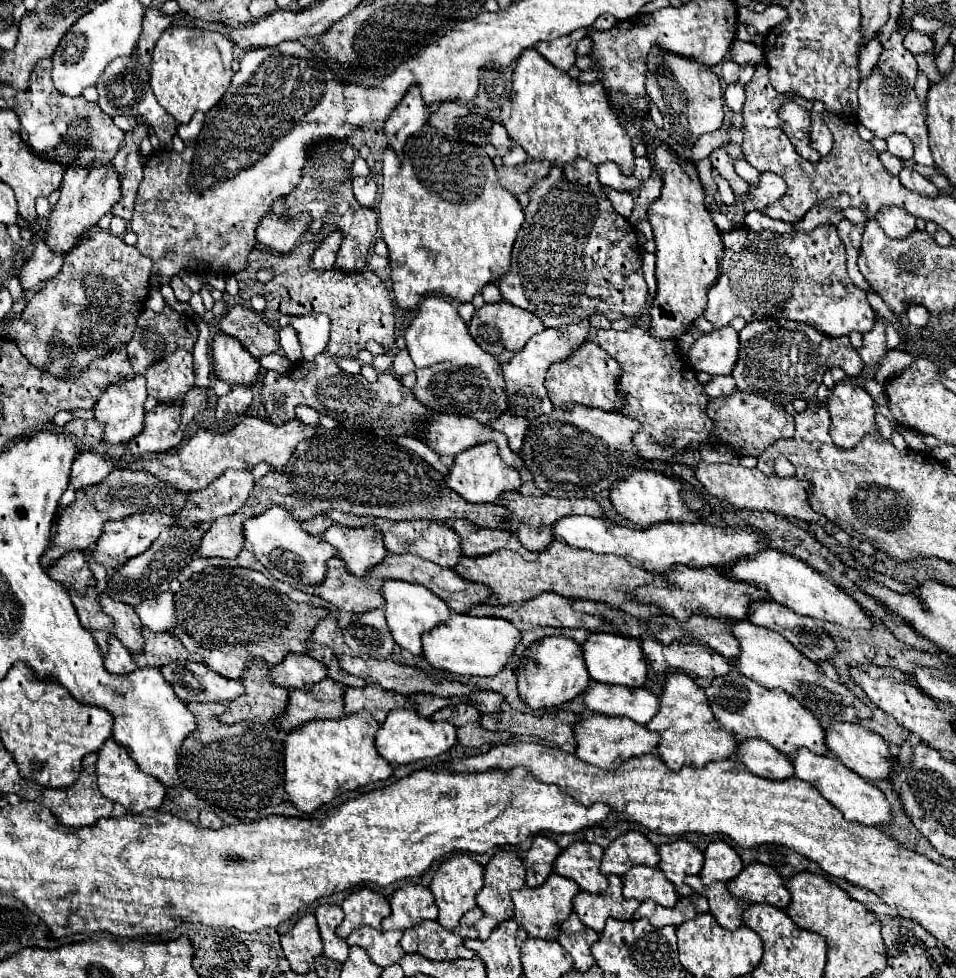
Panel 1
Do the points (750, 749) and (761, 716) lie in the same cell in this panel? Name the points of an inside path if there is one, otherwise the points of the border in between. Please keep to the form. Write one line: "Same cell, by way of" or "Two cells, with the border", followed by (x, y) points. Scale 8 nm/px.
Two cells, with the border (740, 741), (758, 738), (760, 741), (768, 742), (768, 745), (773, 746), (780, 753), (791, 757)

